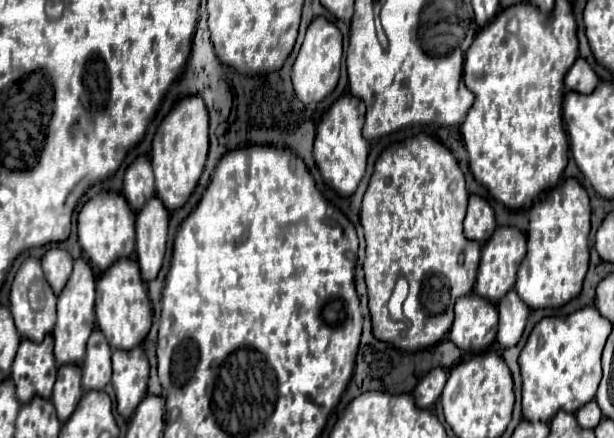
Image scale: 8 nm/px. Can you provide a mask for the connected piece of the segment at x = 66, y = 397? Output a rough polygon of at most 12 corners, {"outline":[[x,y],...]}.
{"outline":[[59,366],[51,402],[57,416],[83,396],[81,366]]}

